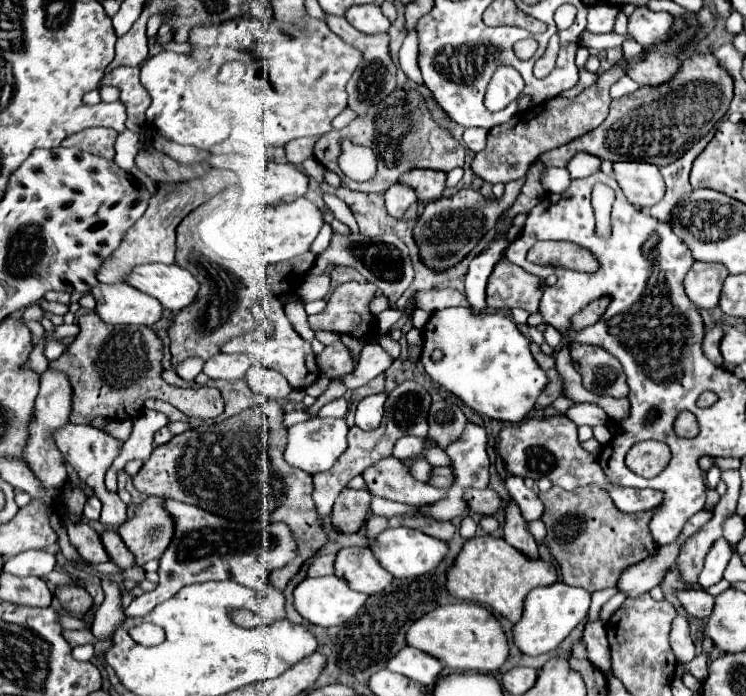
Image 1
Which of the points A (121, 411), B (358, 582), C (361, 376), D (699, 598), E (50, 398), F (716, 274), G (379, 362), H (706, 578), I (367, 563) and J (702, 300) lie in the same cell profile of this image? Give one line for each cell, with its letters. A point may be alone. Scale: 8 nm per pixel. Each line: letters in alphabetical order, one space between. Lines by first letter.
A
B I
C G
D
E
F J
H

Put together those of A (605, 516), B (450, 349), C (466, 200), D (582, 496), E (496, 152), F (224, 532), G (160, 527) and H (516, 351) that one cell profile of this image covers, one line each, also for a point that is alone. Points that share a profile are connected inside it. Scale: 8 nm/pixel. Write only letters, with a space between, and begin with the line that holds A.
A D
B H
C
E
F
G

